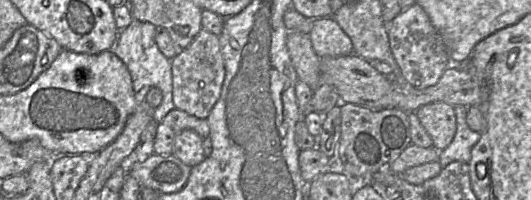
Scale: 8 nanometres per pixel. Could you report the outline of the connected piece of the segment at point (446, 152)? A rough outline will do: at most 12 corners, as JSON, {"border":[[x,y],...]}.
{"border":[[454,106],[456,133],[439,151],[442,168],[455,161],[468,163],[481,133],[467,125],[467,107]]}

